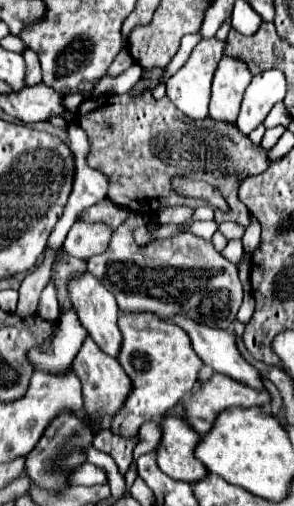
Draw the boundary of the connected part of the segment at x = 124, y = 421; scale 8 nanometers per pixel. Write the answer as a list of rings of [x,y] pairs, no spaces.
[[[122,313],[118,325],[124,335],[118,361],[132,379],[134,389],[118,415],[112,417],[112,431],[124,437],[134,437],[142,423],[162,417],[192,391],[204,363],[194,353],[188,333],[170,321],[162,321],[158,315]]]

